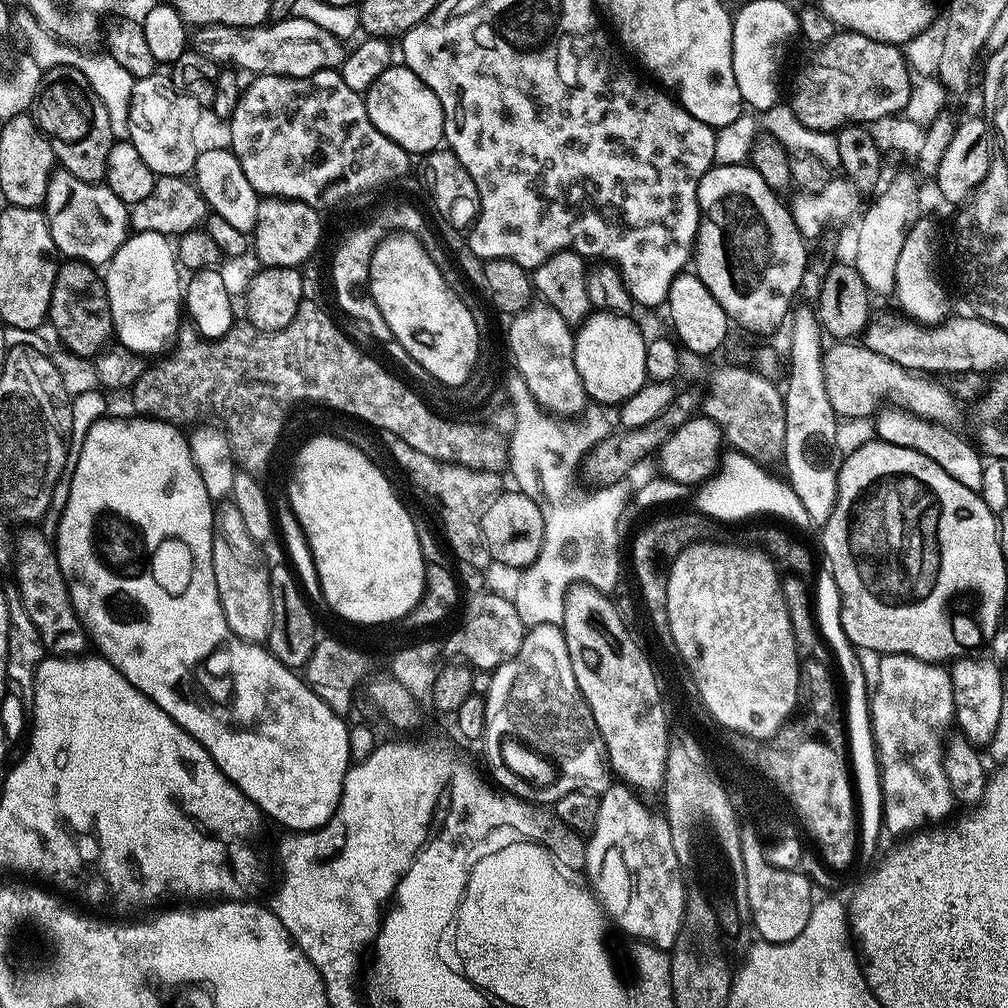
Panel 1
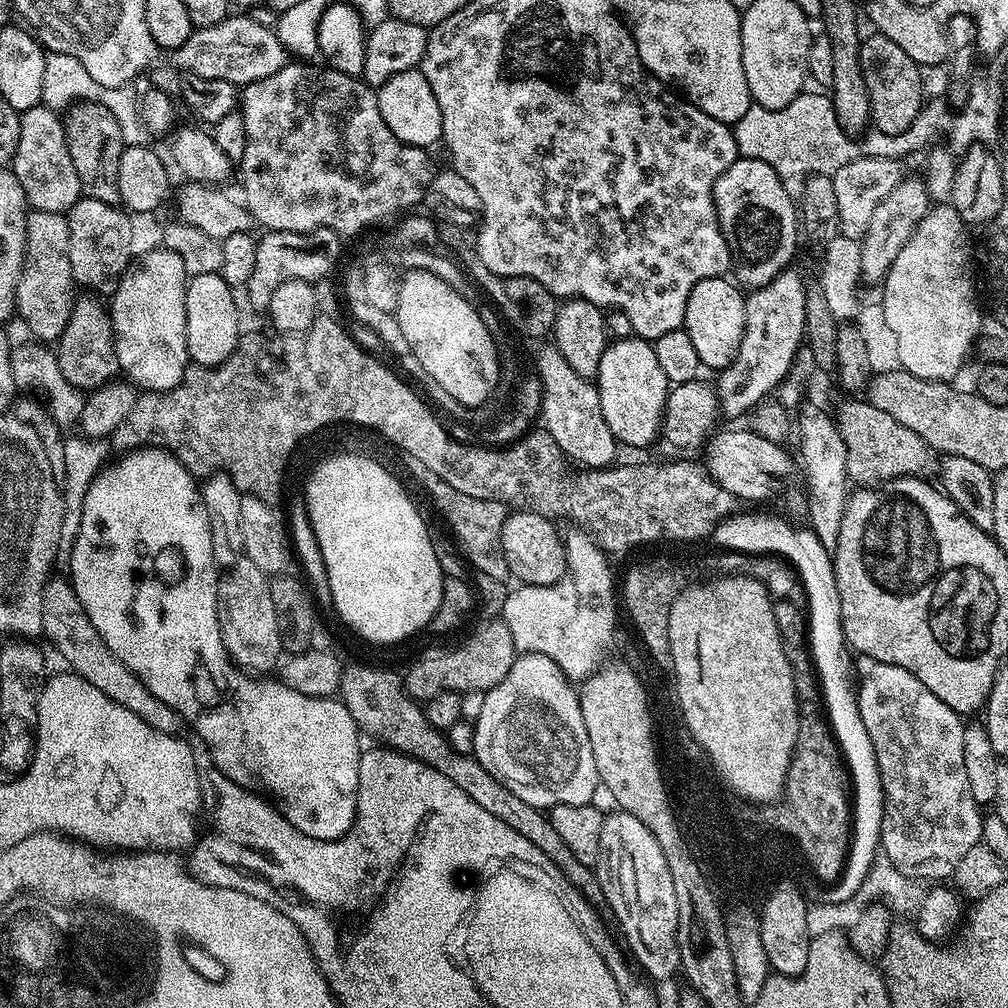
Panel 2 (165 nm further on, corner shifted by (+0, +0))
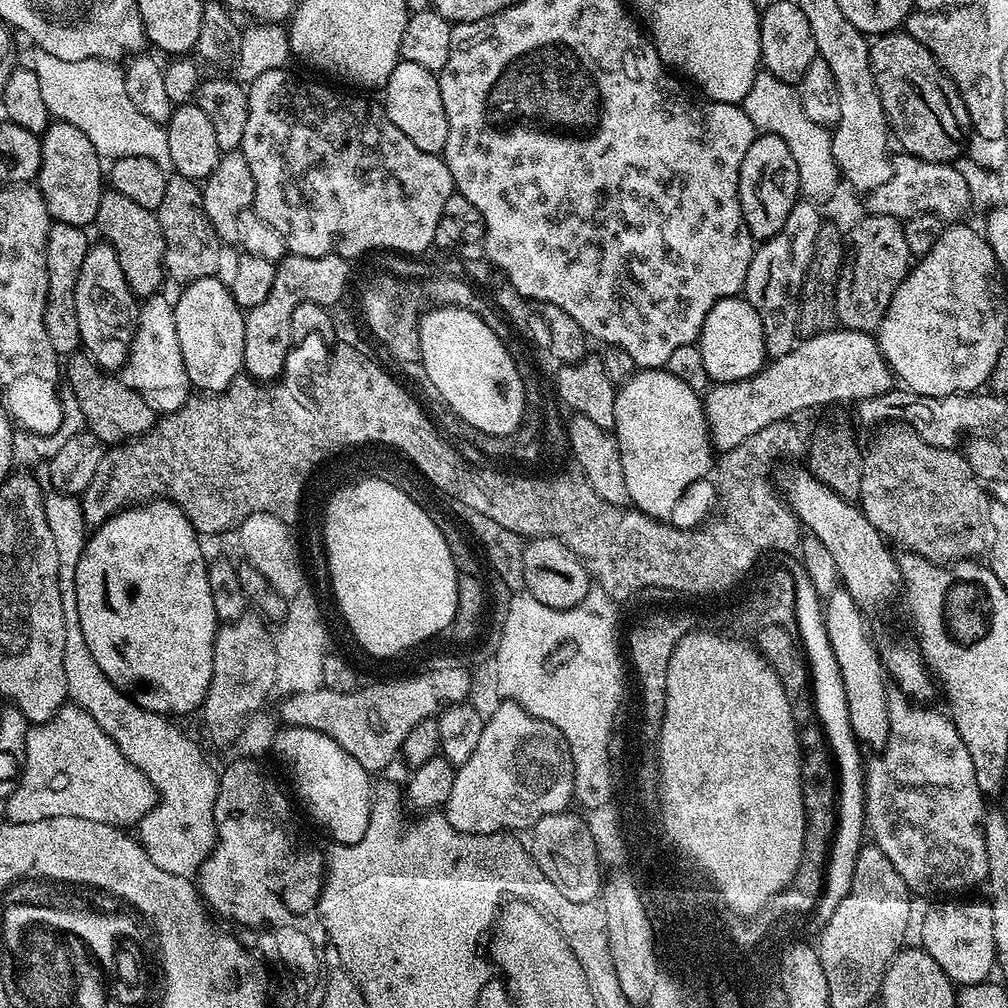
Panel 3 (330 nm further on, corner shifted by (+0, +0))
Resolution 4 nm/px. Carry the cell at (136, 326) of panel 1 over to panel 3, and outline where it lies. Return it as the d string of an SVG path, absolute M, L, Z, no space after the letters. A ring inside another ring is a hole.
M164 294L147 297L139 305L136 333L128 352L127 379L140 396L158 414L177 412L190 398L186 362L182 362L182 346L178 346L178 329L174 326L174 304Z

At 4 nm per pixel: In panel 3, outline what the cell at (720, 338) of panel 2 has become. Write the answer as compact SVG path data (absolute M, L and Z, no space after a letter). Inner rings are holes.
M743 295L714 302L710 314L706 314L698 347L702 354L702 362L706 365L709 381L729 384L757 376L766 364L764 331L762 318L758 318L758 310L754 310L754 306L750 306L750 302L745 300Z

